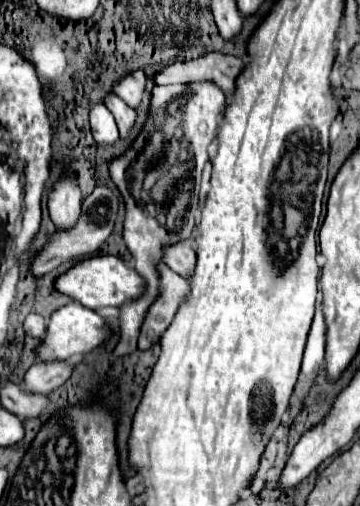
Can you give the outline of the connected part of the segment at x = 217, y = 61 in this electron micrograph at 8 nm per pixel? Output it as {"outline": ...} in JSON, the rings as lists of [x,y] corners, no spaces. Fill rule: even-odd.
{"outline":[[[206,54],[188,62],[174,62],[156,74],[156,84],[190,84],[212,82],[224,94],[234,94],[236,80],[244,70],[244,62],[236,56]]]}

